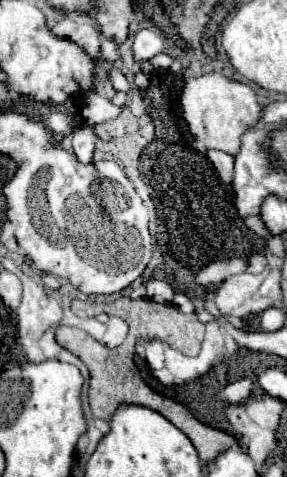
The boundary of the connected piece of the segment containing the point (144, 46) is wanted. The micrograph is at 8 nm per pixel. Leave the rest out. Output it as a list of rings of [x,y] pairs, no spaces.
[[[152,29],[138,31],[138,35],[134,39],[134,59],[136,61],[152,59],[154,55],[158,55],[162,51],[164,51],[164,41],[158,33],[154,33]]]

